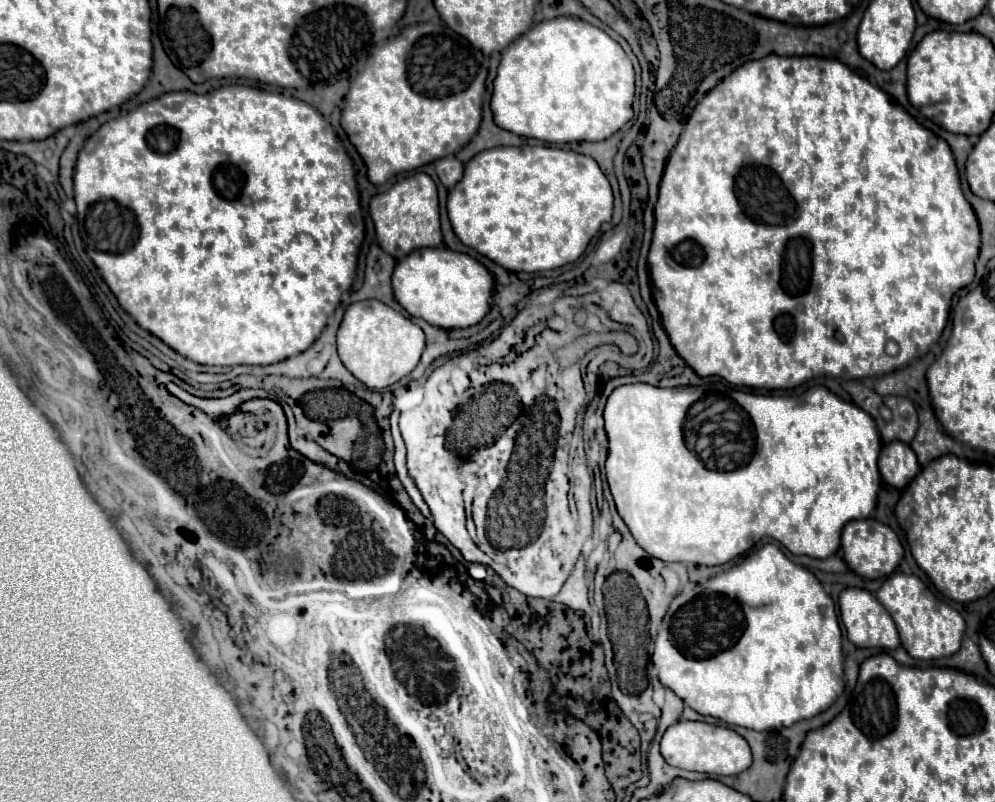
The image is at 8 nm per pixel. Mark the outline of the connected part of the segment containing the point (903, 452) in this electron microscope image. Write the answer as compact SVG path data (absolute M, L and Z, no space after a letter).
M901 441L883 445L879 467L881 479L895 489L903 489L919 471L919 463L913 449Z

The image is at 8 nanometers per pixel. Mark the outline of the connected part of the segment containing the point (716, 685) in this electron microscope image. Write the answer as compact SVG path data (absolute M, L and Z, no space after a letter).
M767 543L743 563L717 577L679 593L659 627L651 663L659 671L659 683L699 715L753 731L791 727L801 719L815 717L829 709L845 687L841 627L833 599L823 591L823 585L811 571L795 565L773 543Z

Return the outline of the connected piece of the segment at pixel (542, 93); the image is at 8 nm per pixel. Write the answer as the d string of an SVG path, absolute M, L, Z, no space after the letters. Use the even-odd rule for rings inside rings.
M573 17L533 25L501 53L491 113L497 127L545 143L603 141L633 117L635 71L617 41Z

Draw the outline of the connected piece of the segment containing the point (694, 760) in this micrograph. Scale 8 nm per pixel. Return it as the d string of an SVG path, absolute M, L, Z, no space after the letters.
M679 721L671 725L661 739L661 755L671 767L707 775L739 775L751 765L751 749L739 733L705 721Z

